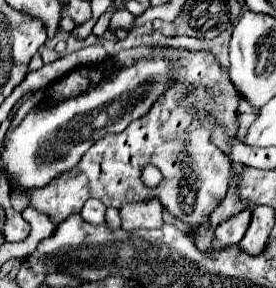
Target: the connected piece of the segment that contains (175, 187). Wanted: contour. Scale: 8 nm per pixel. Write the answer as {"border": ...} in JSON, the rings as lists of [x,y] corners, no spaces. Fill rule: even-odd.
{"border":[[[154,44],[120,50],[116,56],[100,64],[78,66],[60,80],[48,84],[40,104],[52,106],[66,98],[76,98],[78,94],[84,94],[86,90],[104,82],[108,74],[114,74],[124,66],[132,66],[140,56],[164,56],[178,64],[178,76],[172,78],[166,92],[156,100],[148,114],[134,120],[124,132],[106,134],[104,138],[96,140],[88,154],[84,154],[72,170],[56,176],[56,180],[42,188],[28,188],[22,192],[30,204],[38,212],[46,214],[54,224],[60,224],[70,214],[80,212],[88,198],[98,198],[106,206],[120,208],[128,200],[140,202],[158,196],[170,214],[198,226],[206,222],[210,212],[224,200],[234,178],[232,158],[212,142],[212,132],[216,126],[224,126],[226,134],[236,138],[240,126],[238,102],[242,100],[242,94],[210,52],[162,48]],[[146,164],[154,164],[164,176],[156,188],[148,188],[140,180],[140,170]]]}

